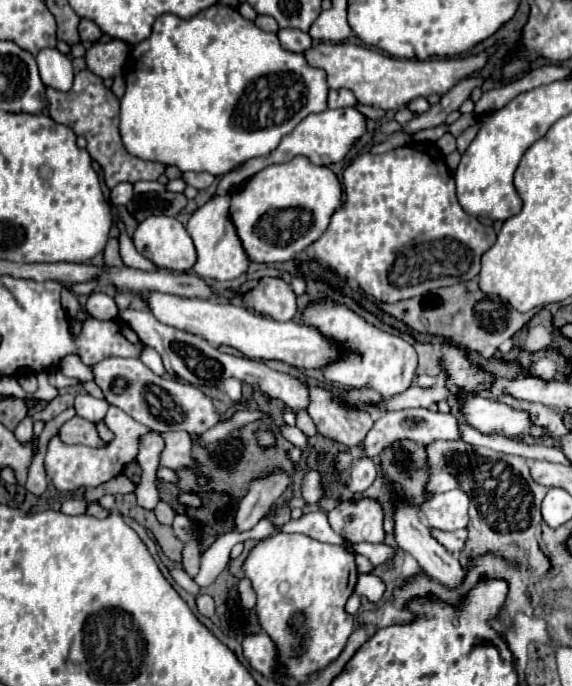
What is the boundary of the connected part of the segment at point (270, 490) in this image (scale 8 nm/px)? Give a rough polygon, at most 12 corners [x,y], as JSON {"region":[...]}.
{"region":[[286,473],[252,481],[234,517],[250,531],[288,487]]}

